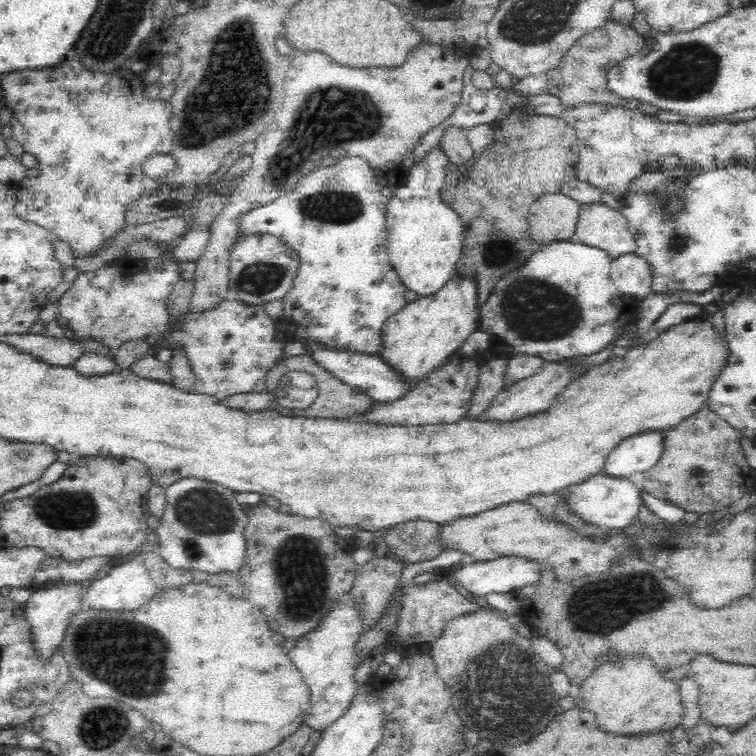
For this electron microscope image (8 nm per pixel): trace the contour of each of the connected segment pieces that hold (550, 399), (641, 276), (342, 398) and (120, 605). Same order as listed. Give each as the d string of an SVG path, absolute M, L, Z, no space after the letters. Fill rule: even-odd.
M572 357L562 361L548 362L544 361L538 370L532 374L532 376L520 380L506 392L500 392L492 404L490 404L490 410L485 413L486 420L496 420L497 422L510 422L514 420L520 420L520 417L528 415L535 415L541 413L552 404L556 403L556 400L560 398L562 392L566 392L578 378L582 378L584 374L593 368L592 365L588 365L587 362L583 362L580 357Z
M636 252L621 254L613 259L611 280L620 292L638 301L650 295L651 272L648 263Z
M308 352L303 356L292 356L286 358L278 367L272 368L266 376L265 389L275 394L279 388L281 378L290 371L307 372L317 382L317 397L315 401L304 408L286 408L283 407L274 397L270 403L270 408L286 416L304 417L305 419L339 419L355 420L365 419L370 414L374 404L364 395L364 392L356 390L355 387L344 384L338 377L335 377L326 367L321 366L319 362Z
M155 551L140 552L124 563L115 564L112 563L102 575L97 576L86 586L85 605L92 606L94 608L102 607L110 610L134 610L136 607L142 606L146 601L150 600L150 597L154 594L156 589L162 587L178 587L184 583L192 583L194 576L189 570L172 569L168 566Z

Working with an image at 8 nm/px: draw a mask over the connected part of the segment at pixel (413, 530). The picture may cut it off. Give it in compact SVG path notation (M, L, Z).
M418 519L397 524L381 536L385 538L392 557L402 562L416 564L432 560L440 554L441 548L435 540L438 526L440 524Z

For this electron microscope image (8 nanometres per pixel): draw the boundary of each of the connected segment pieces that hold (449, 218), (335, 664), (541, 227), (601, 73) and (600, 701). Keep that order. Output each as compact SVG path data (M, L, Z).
M433 149L432 151L428 151L422 156L418 158L412 166L407 170L405 176L403 177L403 183L398 185L397 187L390 190L391 198L387 201L387 215L385 220L386 230L387 230L387 254L386 256L389 257L391 260L391 265L394 267L394 270L400 275L401 280L405 284L405 286L415 291L418 296L426 295L426 294L434 294L442 285L448 282L448 277L455 271L456 263L458 262L459 256L462 254L462 247L463 247L463 228L464 223L460 218L460 215L452 208L449 204L446 204L446 201L441 197L441 188L445 185L444 182L444 172L446 172L446 164L447 160L445 156L442 156L439 153L439 149Z
M345 597L336 610L332 610L318 630L305 634L297 640L294 649L287 653L292 664L308 684L308 708L302 712L301 719L304 723L312 725L314 730L323 730L326 725L335 721L344 712L351 696L358 688L354 682L354 668L362 660L355 657L354 645L358 641L359 622L357 612L353 609L350 598Z
M561 191L541 194L529 208L527 223L535 245L566 240L574 234L581 203Z
M606 20L598 28L578 37L578 40L562 55L557 65L542 75L546 77L547 91L562 99L564 105L573 107L582 101L624 106L624 99L608 87L608 72L629 56L638 54L647 38L639 34L630 23Z
M644 654L632 658L634 660L624 666L622 662L600 662L600 666L594 670L594 676L581 682L578 700L575 699L576 706L594 712L600 730L618 736L671 733L678 728L683 713L679 686L664 680Z

